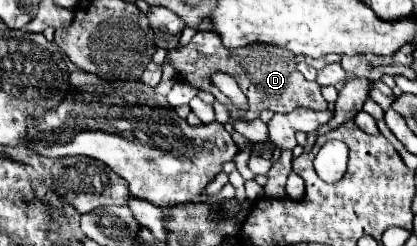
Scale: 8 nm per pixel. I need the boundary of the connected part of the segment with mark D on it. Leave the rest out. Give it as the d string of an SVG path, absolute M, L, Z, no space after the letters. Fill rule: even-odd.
M196 32L186 46L168 52L166 60L174 66L174 70L180 74L182 80L186 80L190 86L194 86L198 90L210 92L220 104L224 104L228 108L232 120L250 122L250 120L258 118L258 114L266 108L270 108L272 112L292 112L294 108L300 108L300 106L310 108L310 110L328 108L328 102L324 100L324 96L320 92L320 86L316 82L308 82L302 76L302 72L296 68L296 56L284 48L252 44L246 48L238 48L236 52L228 52L228 48L222 46L222 40L214 32ZM214 72L226 72L238 82L238 86L242 88L242 92L248 98L248 104L250 104L248 112L240 112L238 108L234 108L232 102L226 96L222 96L222 92L218 92L218 88L214 88L210 84L210 74L214 74Z

